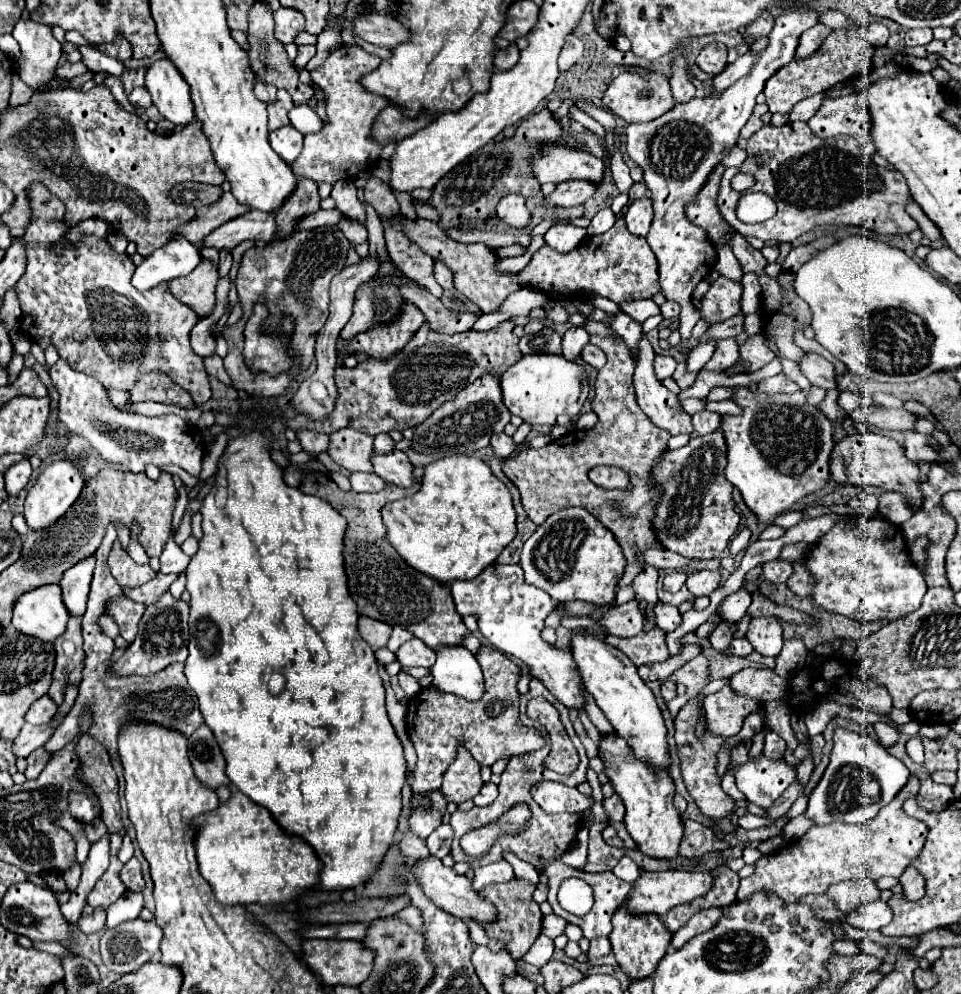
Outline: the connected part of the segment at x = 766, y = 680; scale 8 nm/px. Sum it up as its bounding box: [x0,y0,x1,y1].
[731,668,787,702]

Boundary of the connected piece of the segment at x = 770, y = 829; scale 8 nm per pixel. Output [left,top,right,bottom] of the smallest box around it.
[737,816,789,842]

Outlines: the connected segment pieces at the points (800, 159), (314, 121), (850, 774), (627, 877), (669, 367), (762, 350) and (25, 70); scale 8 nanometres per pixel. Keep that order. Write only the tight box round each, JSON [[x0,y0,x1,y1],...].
[[717,122,917,240],[289,106,321,134],[805,728,911,824],[613,856,639,882],[653,356,677,380],[739,334,775,374],[11,18,61,90]]

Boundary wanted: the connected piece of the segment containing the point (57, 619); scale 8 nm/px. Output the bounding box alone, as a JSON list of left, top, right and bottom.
[13,584,69,642]

